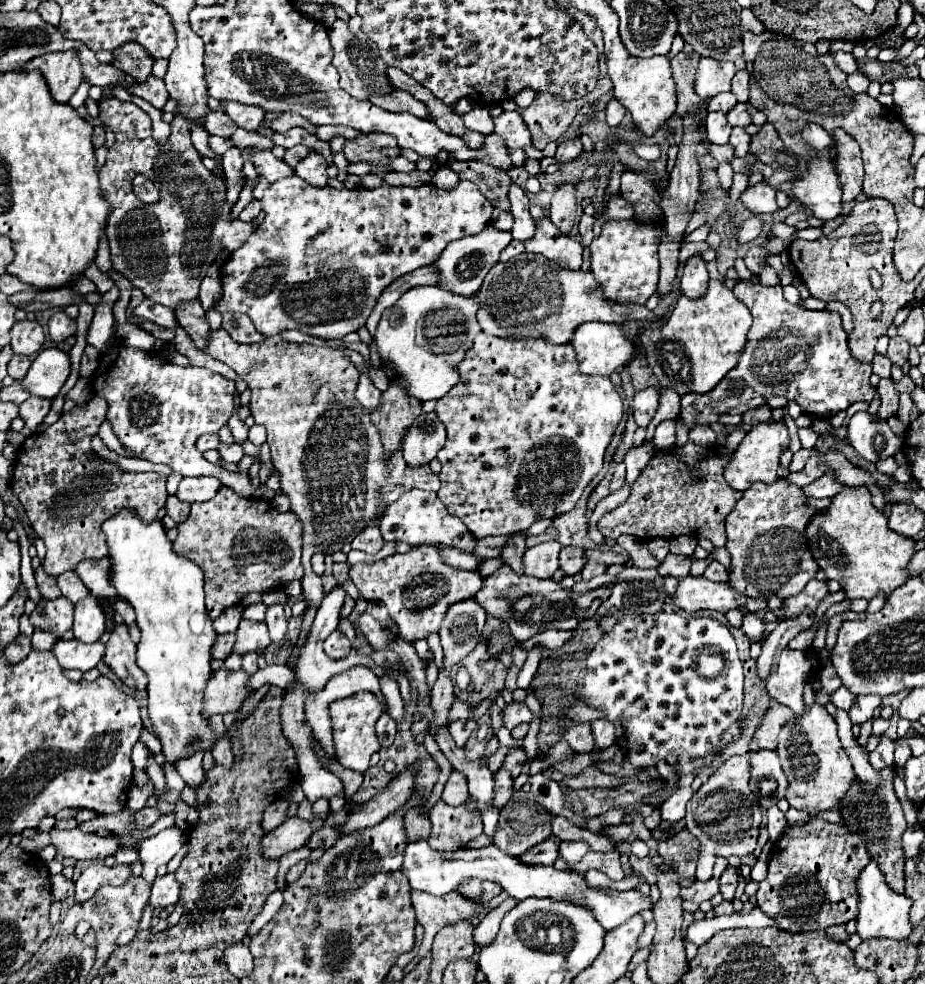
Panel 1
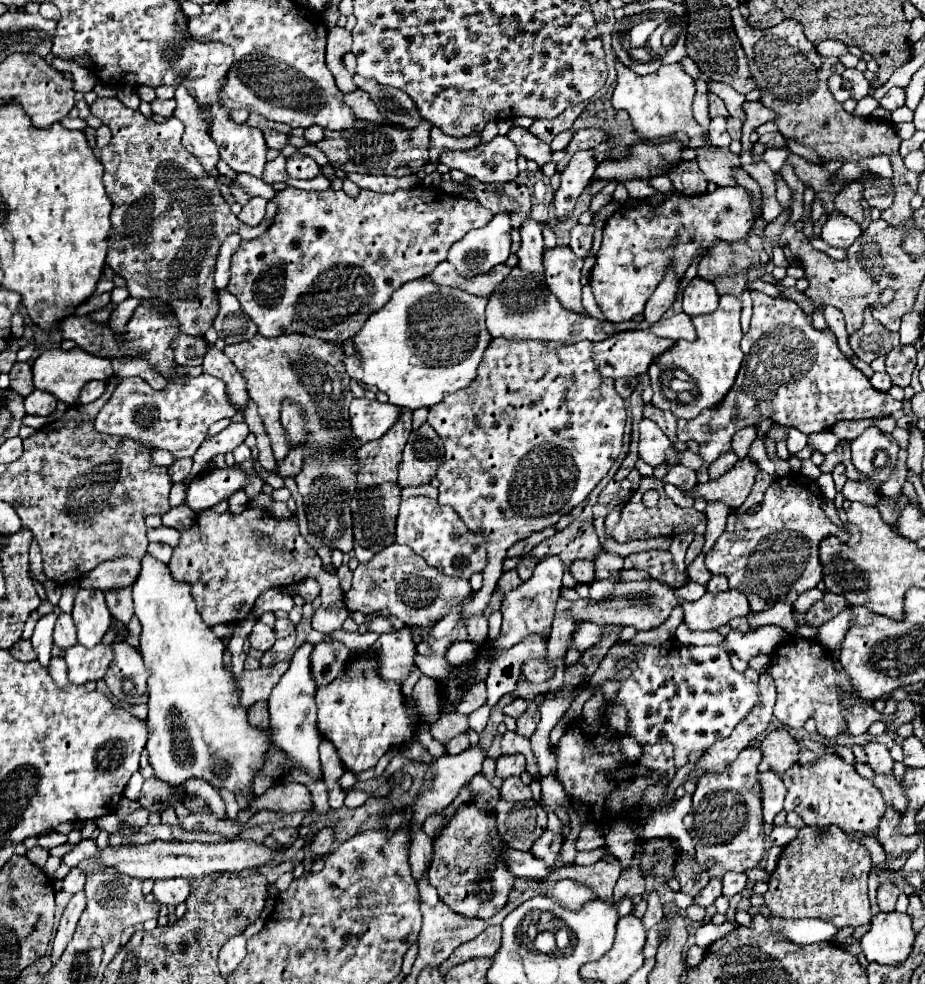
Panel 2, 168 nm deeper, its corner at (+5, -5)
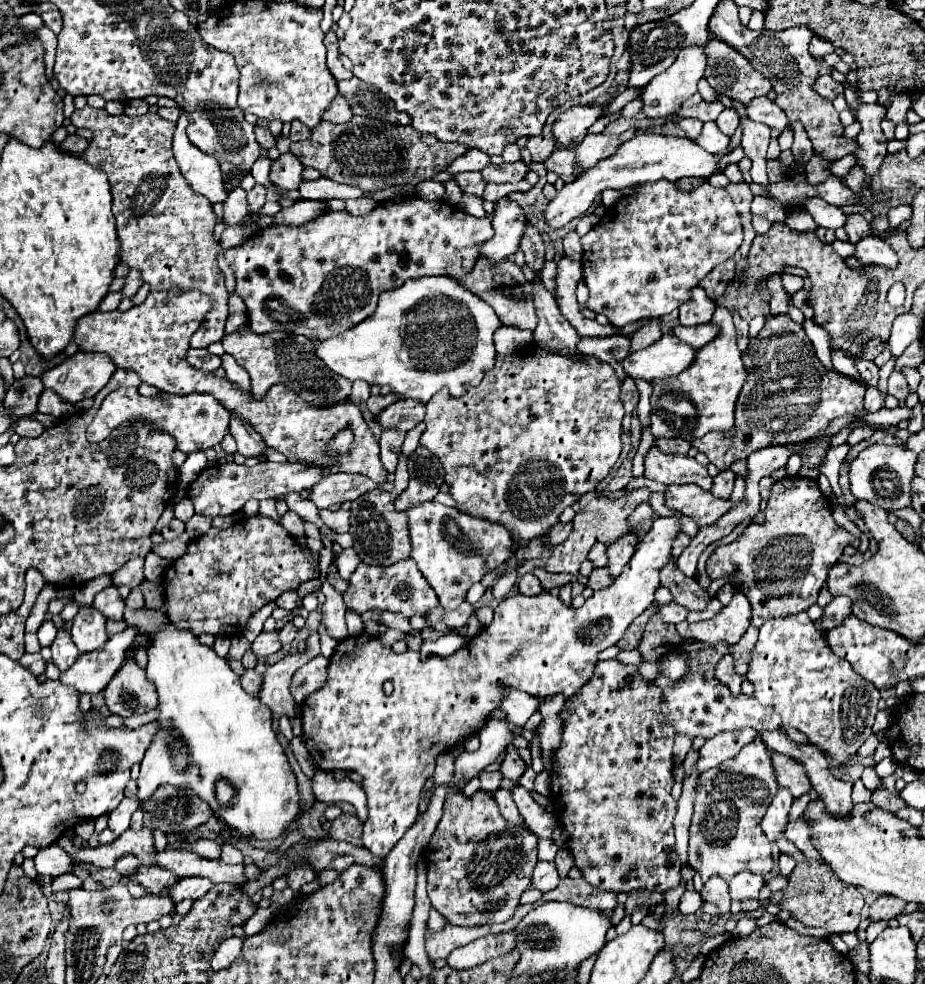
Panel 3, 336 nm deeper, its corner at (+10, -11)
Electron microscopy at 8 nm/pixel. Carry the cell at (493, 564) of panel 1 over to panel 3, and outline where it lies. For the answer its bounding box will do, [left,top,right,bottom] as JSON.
[533,568,587,591]

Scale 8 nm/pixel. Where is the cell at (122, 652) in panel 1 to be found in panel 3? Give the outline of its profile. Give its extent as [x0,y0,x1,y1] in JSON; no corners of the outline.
[105,660,157,716]

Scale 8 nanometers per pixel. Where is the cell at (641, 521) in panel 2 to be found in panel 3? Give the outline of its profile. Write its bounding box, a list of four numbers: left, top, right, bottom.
[631,504,653,538]

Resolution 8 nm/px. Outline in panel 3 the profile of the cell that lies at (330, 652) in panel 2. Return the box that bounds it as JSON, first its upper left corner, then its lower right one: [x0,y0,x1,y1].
[291,656,329,706]

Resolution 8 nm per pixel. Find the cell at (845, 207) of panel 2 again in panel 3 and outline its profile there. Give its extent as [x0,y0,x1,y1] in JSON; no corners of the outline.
[845,214,871,244]

